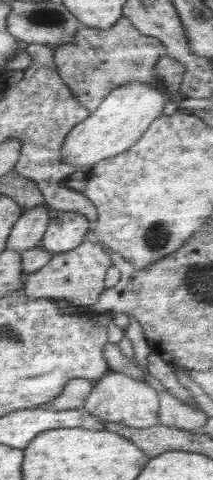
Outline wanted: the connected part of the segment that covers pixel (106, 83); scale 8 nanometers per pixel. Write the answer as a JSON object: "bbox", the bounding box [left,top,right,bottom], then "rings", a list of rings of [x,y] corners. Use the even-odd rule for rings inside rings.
{"bbox":[50,17,166,113],"rings":[[[121,17],[106,29],[80,27],[73,43],[54,48],[53,64],[50,66],[57,68],[59,76],[77,98],[77,102],[93,113],[105,96],[119,85],[139,81],[161,86],[155,72],[155,63],[164,55],[166,50],[159,40],[139,33],[128,18]]]}

